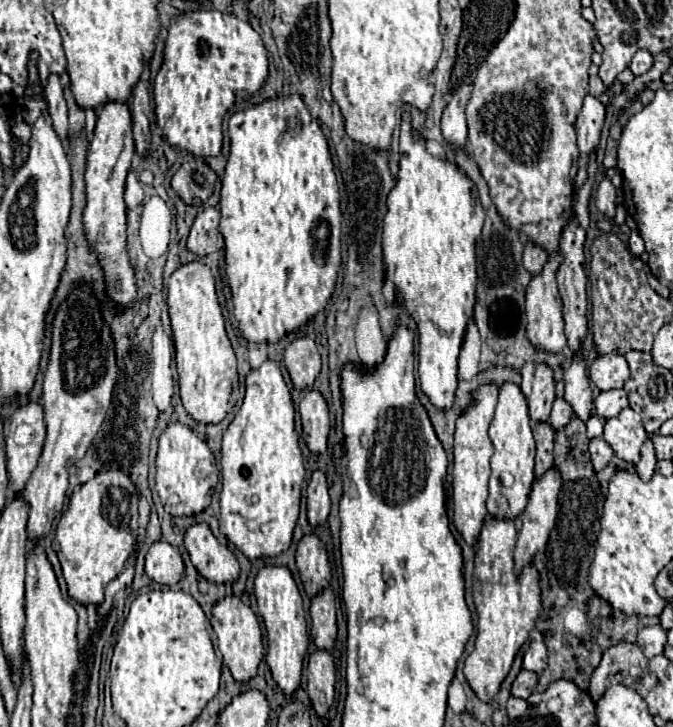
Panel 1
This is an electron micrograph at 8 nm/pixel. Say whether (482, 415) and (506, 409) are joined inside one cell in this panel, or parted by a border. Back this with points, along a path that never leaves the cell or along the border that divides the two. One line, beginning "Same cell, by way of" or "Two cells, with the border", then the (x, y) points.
Two cells, with the border (488, 495), (491, 458), (494, 452), (494, 446), (489, 436), (489, 426), (495, 413), (499, 389)

